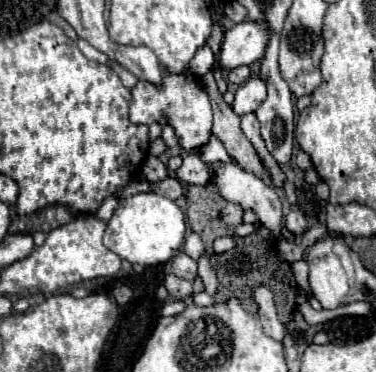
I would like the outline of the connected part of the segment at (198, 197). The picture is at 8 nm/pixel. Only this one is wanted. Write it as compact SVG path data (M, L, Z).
M214 182L204 186L190 186L186 204L188 224L204 240L208 254L212 254L212 242L216 238L228 236L238 224L242 224L242 206L224 200Z

